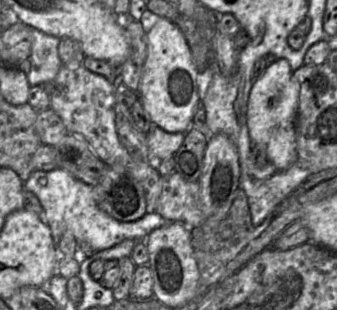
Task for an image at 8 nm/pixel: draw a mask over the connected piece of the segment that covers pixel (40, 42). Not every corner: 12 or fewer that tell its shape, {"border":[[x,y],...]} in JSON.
{"border":[[30,29],[30,86],[57,76],[60,38]]}

